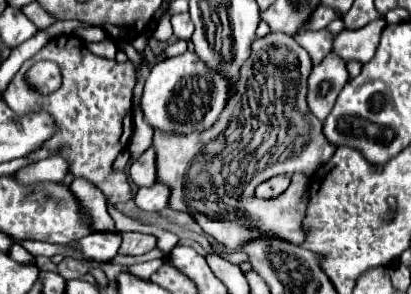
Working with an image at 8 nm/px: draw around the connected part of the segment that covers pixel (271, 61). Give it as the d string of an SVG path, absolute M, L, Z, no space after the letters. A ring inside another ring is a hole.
M269 33L253 41L251 55L239 69L235 95L209 129L189 135L175 135L159 129L155 131L153 147L157 151L157 181L171 185L169 207L191 213L203 231L209 233L227 251L241 249L247 241L261 235L277 235L297 245L301 245L307 237L307 231L303 231L305 213L271 213L271 205L263 205L255 199L255 187L281 173L311 175L321 165L325 165L337 149L325 139L323 121L313 117L305 103L305 85L309 73L311 59L307 51L285 33ZM199 153L207 155L203 165L199 165Z

